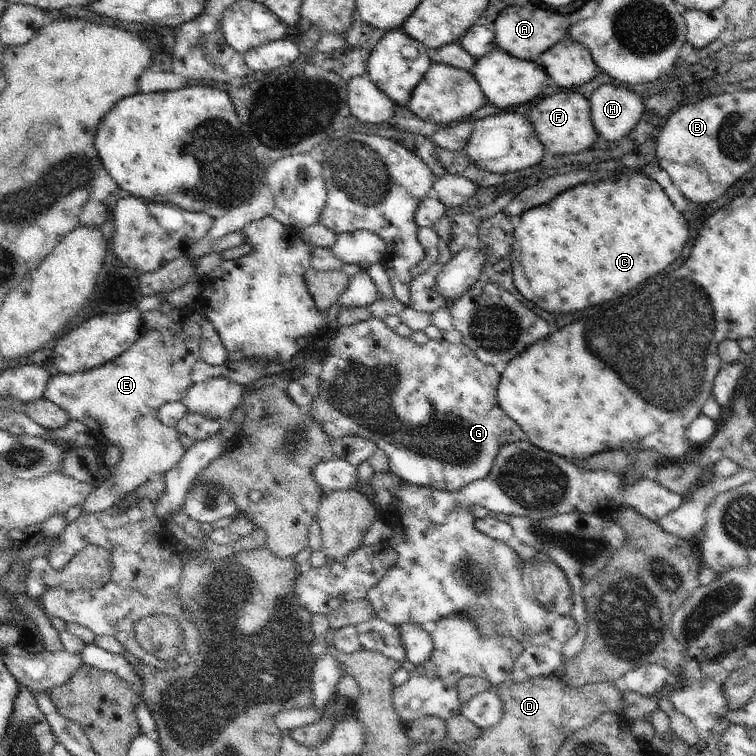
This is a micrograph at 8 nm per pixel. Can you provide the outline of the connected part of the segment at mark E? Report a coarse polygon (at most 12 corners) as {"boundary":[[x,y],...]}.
{"boundary":[[202,307],[143,312],[102,366],[43,397],[123,450],[82,504],[106,511],[182,460],[157,418],[193,385]]}

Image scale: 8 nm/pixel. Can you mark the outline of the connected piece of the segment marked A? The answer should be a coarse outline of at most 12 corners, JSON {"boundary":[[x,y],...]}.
{"boundary":[[530,2],[492,26],[498,48],[537,61],[566,36],[568,18]]}

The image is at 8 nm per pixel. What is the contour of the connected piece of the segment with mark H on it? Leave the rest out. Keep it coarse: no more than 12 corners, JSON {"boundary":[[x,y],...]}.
{"boundary":[[613,84],[589,98],[596,132],[611,143],[639,124],[645,101]]}

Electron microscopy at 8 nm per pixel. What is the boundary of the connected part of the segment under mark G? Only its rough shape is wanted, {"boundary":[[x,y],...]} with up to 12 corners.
{"boundary":[[372,317],[335,328],[312,418],[459,491],[526,440],[501,371]]}

